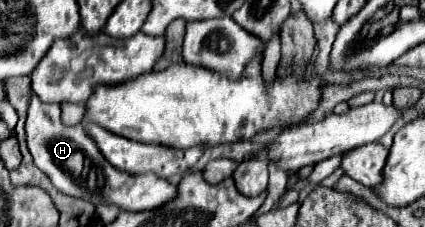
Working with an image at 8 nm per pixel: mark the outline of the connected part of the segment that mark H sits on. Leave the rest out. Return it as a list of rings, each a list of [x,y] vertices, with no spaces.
[[[30,91],[30,103],[26,111],[26,145],[34,157],[38,169],[42,169],[54,187],[70,197],[90,201],[92,205],[118,205],[124,211],[148,211],[158,209],[164,203],[176,199],[176,187],[160,177],[152,177],[152,173],[142,173],[140,177],[132,177],[128,173],[120,173],[112,169],[100,151],[96,151],[94,141],[84,133],[82,125],[68,127],[60,119],[58,105],[44,105],[34,91]]]

